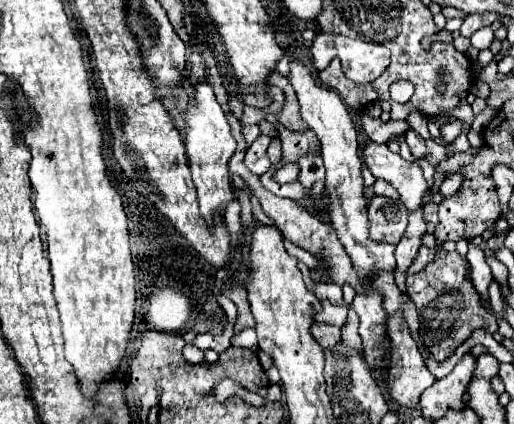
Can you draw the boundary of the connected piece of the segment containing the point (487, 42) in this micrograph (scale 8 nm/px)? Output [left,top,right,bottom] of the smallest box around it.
[471,26,495,50]

